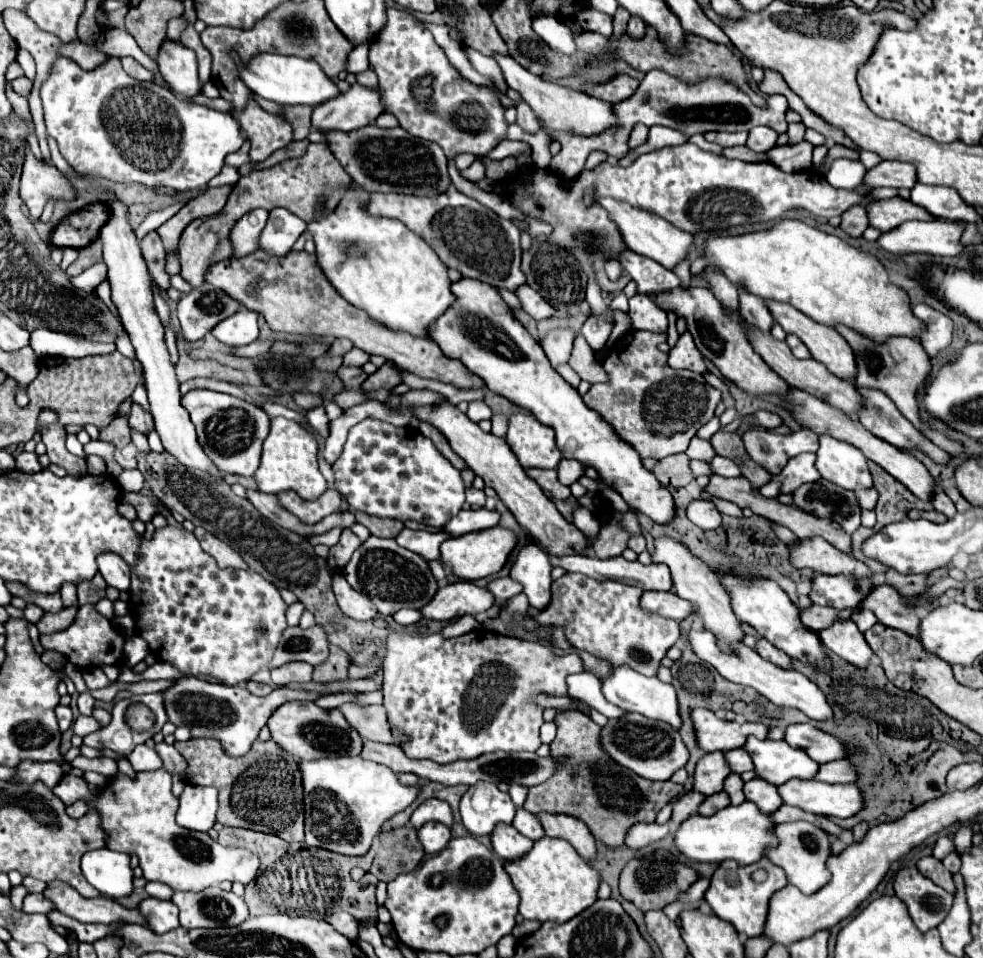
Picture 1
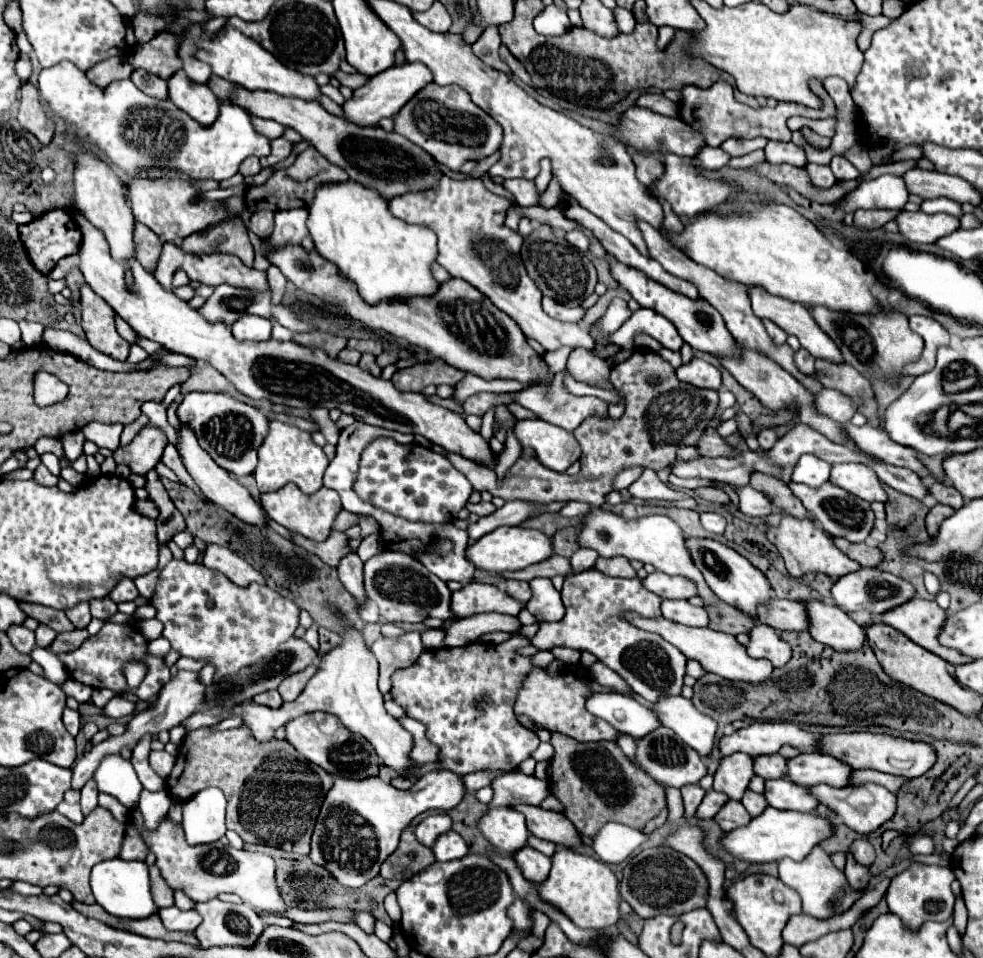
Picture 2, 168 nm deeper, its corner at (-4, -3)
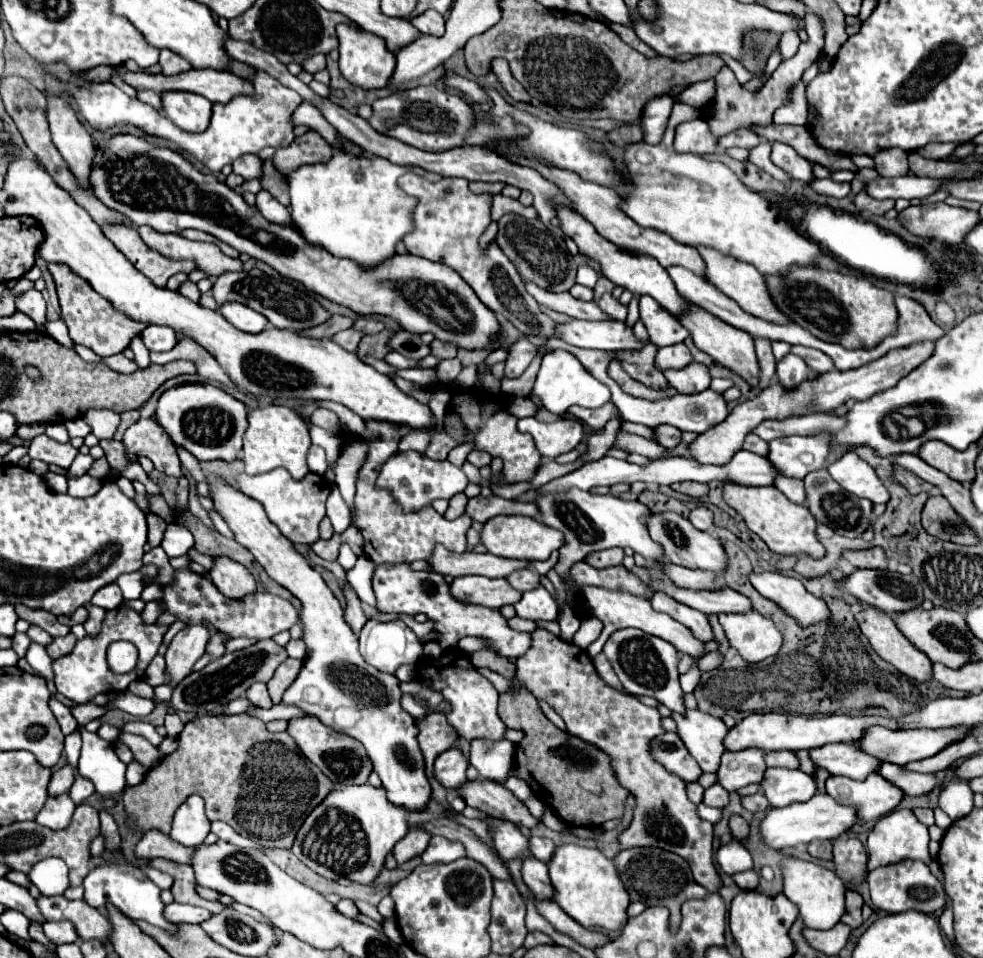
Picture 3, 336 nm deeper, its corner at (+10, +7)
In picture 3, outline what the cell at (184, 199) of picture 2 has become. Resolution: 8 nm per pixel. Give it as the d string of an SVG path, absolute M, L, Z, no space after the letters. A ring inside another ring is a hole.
M114 134L102 140L96 144L90 186L98 200L136 222L136 226L146 224L158 232L180 232L184 228L208 232L238 252L266 262L284 278L298 280L308 290L362 316L392 316L406 332L432 332L442 342L454 342L470 350L492 344L498 334L500 326L494 312L448 266L412 254L394 254L388 262L364 270L348 258L336 258L322 246L304 242L296 226L268 222L256 206L244 202L242 194L216 180L216 176L202 174L168 146L152 144L132 134Z

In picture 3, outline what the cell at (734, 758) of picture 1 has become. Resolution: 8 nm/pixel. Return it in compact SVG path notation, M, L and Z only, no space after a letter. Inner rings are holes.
M768 752L766 764L768 766L782 766L782 768L800 768L800 760L792 752Z

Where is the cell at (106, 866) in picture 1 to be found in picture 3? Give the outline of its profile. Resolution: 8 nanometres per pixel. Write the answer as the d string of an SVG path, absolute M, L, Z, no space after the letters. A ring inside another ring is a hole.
M126 864L96 866L84 878L84 888L86 888L84 900L94 908L114 904L130 920L144 920L144 922L148 922L152 926L162 928L164 932L168 932L172 936L178 932L178 926L164 918L164 902L160 900L160 888L148 876L144 876L144 872L140 868L136 868L136 866L126 866Z

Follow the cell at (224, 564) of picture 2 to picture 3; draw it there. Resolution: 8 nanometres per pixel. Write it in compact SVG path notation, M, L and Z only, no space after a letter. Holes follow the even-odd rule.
M214 558L214 568L210 570L210 574L222 576L222 594L226 594L226 598L236 600L256 592L256 582L252 574L234 560Z

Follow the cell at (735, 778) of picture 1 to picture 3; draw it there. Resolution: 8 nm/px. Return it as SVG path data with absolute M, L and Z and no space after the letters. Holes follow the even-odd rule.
M758 792L754 796L742 798L742 806L746 810L750 810L750 812L766 812L770 808L770 802L768 802L768 798L764 798L762 792Z

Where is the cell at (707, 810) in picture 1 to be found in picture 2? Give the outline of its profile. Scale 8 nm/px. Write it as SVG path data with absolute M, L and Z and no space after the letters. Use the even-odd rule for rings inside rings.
M728 800L728 802L720 808L720 812L714 816L714 820L716 820L716 824L718 824L724 832L728 832L728 830L732 830L732 828L738 828L738 826L748 824L748 822L750 822L750 814L746 812L746 808L744 808L738 800Z

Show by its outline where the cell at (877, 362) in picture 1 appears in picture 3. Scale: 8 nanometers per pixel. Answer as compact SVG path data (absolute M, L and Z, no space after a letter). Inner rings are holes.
M790 266L788 274L784 276L766 276L766 286L776 302L776 308L780 308L786 318L798 326L804 326L824 342L842 344L844 348L872 348L884 340L884 336L890 336L896 330L898 310L894 306L894 296L888 290L876 288L866 278L822 270L820 266Z

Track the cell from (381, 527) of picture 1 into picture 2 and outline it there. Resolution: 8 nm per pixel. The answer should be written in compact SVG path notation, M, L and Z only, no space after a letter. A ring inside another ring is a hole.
M342 510L340 514L338 514L338 518L336 518L336 522L334 522L334 530L340 530L340 532L346 532L350 526L354 526L354 524L358 524L358 518L360 518L360 514L354 514L354 512L346 512L346 510Z

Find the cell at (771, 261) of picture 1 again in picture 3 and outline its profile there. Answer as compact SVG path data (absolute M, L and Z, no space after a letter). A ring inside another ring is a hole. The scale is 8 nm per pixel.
M675 103L672 110L666 132L658 144L638 142L626 148L624 164L626 164L626 170L628 170L628 176L634 188L622 196L620 210L632 220L636 220L640 226L666 232L682 244L690 244L690 246L704 244L722 254L730 254L736 260L754 264L764 276L766 274L786 274L792 264L800 264L800 266L814 264L814 258L822 254L820 246L816 246L816 242L812 242L810 238L804 238L802 234L798 234L798 230L794 230L788 220L776 218L776 216L782 216L780 210L776 206L770 206L770 202L762 194L748 190L728 166L724 166L722 162L710 162L692 152L680 154L674 150L675 128L682 122L700 118L700 111L684 103ZM640 148L644 148L654 160L648 164L642 164L636 156Z

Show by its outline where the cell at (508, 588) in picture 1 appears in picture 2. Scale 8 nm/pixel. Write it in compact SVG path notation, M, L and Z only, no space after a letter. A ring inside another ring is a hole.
M506 580L506 594L520 602L528 602L532 596L528 582L520 582L520 580Z

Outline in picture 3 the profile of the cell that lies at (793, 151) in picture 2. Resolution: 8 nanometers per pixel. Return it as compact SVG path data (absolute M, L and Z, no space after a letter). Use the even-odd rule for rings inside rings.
M780 142L772 144L772 162L778 168L782 168L792 180L798 180L798 182L804 182L804 184L810 184L812 180L816 180L816 176L812 172L812 162L802 158L788 144L780 144Z

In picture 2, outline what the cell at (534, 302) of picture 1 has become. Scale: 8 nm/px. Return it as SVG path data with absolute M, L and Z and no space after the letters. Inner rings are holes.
M546 296L542 298L542 310L560 322L578 322L584 316L584 308L580 308L580 306L578 308L566 308L566 306L562 306Z

